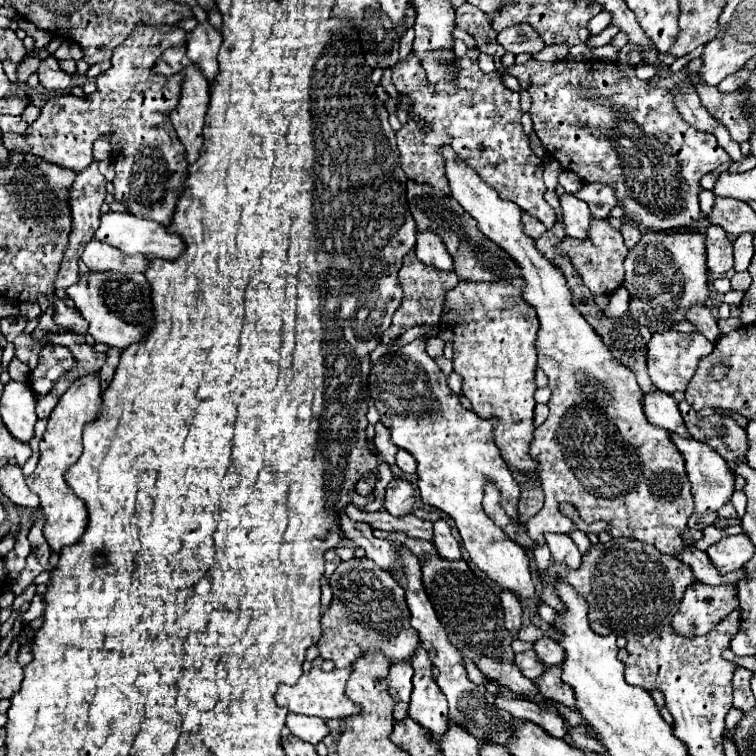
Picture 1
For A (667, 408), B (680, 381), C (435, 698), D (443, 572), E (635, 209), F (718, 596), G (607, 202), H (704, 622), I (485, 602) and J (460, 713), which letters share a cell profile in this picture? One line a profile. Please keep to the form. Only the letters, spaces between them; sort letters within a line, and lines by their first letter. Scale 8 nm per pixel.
A
B
C
D I
E
F H
G
J

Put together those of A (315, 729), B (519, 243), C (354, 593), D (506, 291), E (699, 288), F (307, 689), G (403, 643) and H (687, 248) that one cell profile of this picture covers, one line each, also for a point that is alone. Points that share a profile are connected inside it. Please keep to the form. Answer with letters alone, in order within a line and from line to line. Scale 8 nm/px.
A
B
C G
D
E H
F

